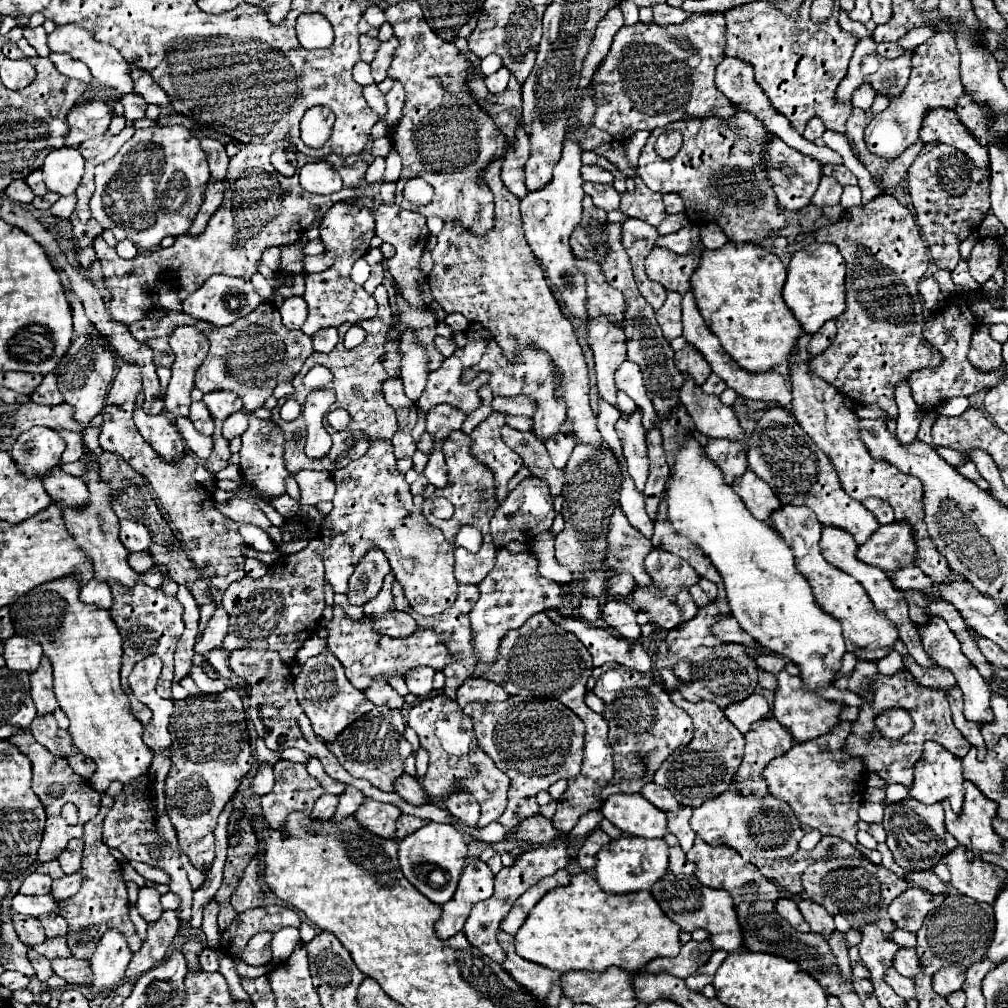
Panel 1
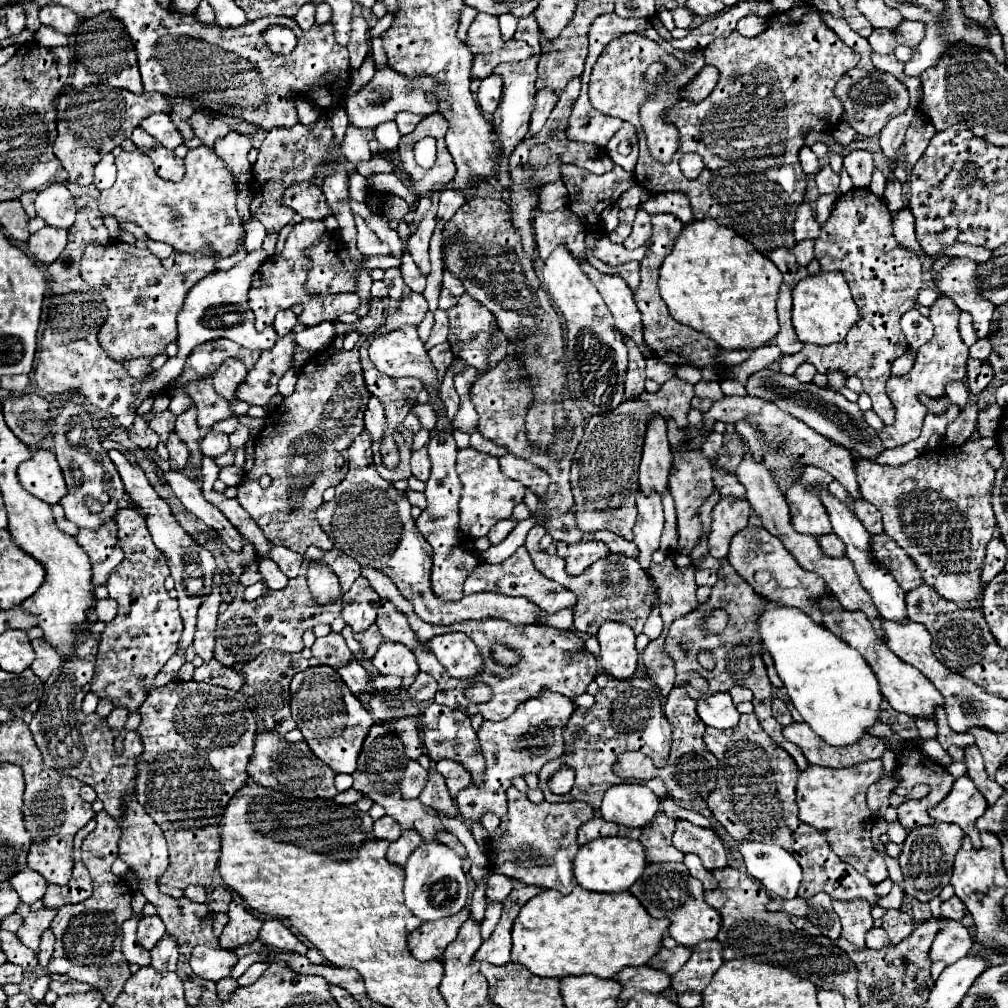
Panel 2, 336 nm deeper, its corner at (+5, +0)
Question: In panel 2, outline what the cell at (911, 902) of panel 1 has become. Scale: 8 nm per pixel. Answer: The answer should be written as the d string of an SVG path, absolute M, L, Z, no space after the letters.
M888 910L882 918L882 928L888 932L890 944L900 944L914 930L914 920L904 910Z

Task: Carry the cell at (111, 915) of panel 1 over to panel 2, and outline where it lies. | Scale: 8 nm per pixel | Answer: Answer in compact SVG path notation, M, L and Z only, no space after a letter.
M108 812L96 814L96 830L86 836L82 844L82 860L90 870L94 880L94 892L88 900L72 906L64 906L58 910L56 918L52 920L52 932L56 936L56 948L52 960L48 962L48 972L66 974L72 980L88 982L104 992L104 1000L112 1004L118 994L122 992L124 982L130 976L128 960L124 958L120 946L120 930L122 924L132 916L132 888L124 878L112 874L110 866L118 858L118 840L120 828Z

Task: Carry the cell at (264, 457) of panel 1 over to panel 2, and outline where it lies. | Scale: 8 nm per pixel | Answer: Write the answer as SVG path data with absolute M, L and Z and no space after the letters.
M212 378L198 380L186 386L188 396L198 408L198 426L204 430L210 430L214 422L232 416L228 400L224 400L216 390L212 388Z

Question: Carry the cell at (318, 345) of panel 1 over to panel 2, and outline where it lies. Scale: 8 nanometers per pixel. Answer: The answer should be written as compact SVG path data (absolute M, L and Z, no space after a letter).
M320 322L318 326L304 328L302 332L298 332L296 334L296 344L302 346L304 350L308 350L310 354L316 354L332 342L332 334L334 334L332 322Z

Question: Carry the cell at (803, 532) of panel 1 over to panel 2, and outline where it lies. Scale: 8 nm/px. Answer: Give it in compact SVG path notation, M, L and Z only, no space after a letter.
M828 596L820 602L822 614L824 614L824 626L834 632L840 640L844 640L846 644L850 644L852 648L856 648L866 662L870 664L870 668L874 670L878 682L880 682L880 690L884 694L884 698L890 702L890 706L902 714L908 714L912 718L926 718L926 720L934 720L934 712L938 706L944 704L944 696L936 690L936 686L924 676L920 674L920 670L916 670L914 666L908 666L906 662L902 662L888 646L884 640L880 640L870 624L870 620L864 616L864 612L848 612L844 610L834 596Z

